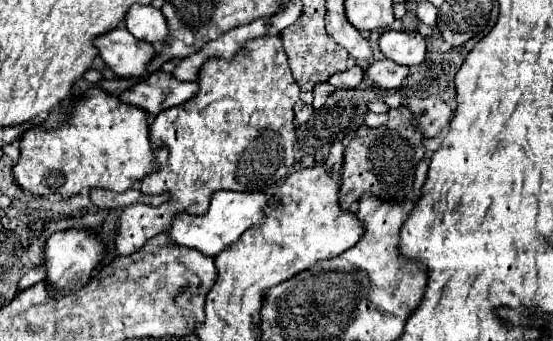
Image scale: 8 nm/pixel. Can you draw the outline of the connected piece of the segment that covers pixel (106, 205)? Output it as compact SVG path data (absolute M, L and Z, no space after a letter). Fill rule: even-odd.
M91 189L91 201L97 207L103 209L115 209L115 207L129 207L135 203L145 203L145 205L161 205L165 203L167 195L143 195L137 189L129 189L123 193L107 191L107 189Z

